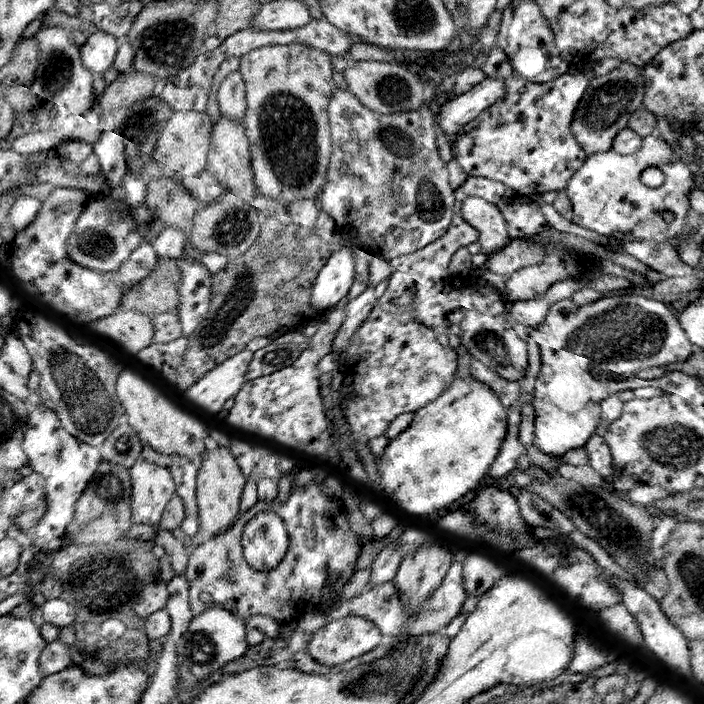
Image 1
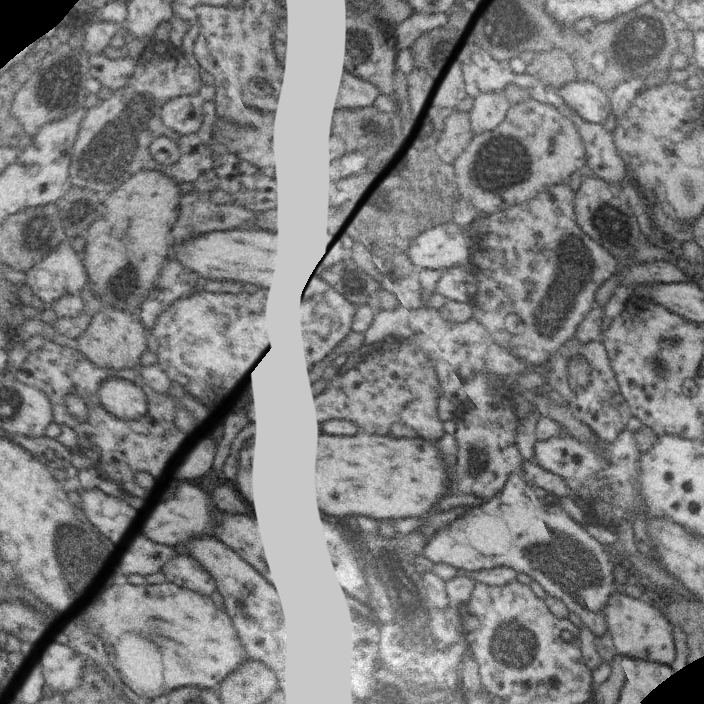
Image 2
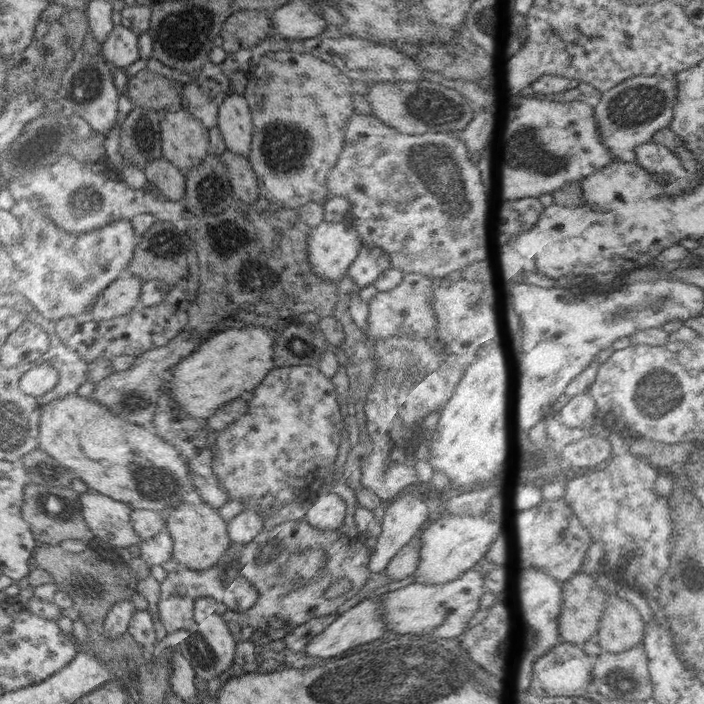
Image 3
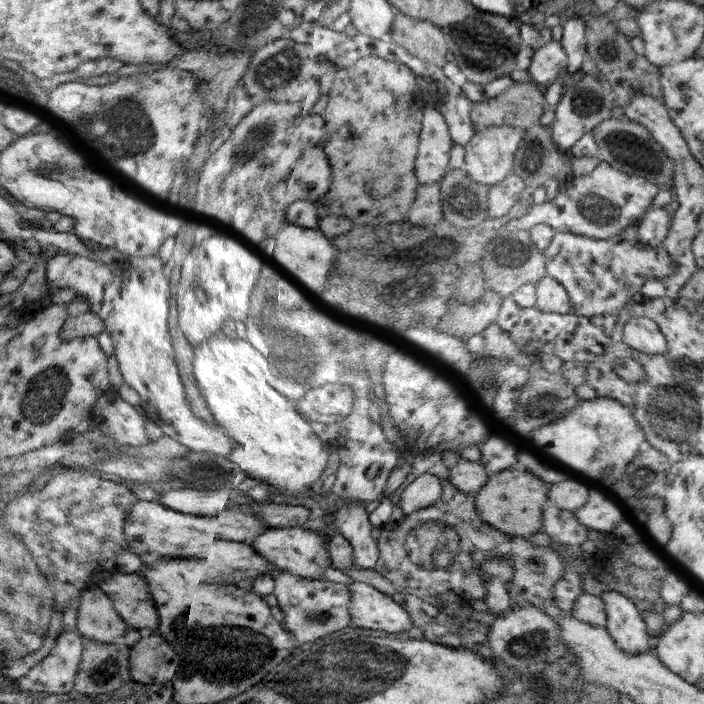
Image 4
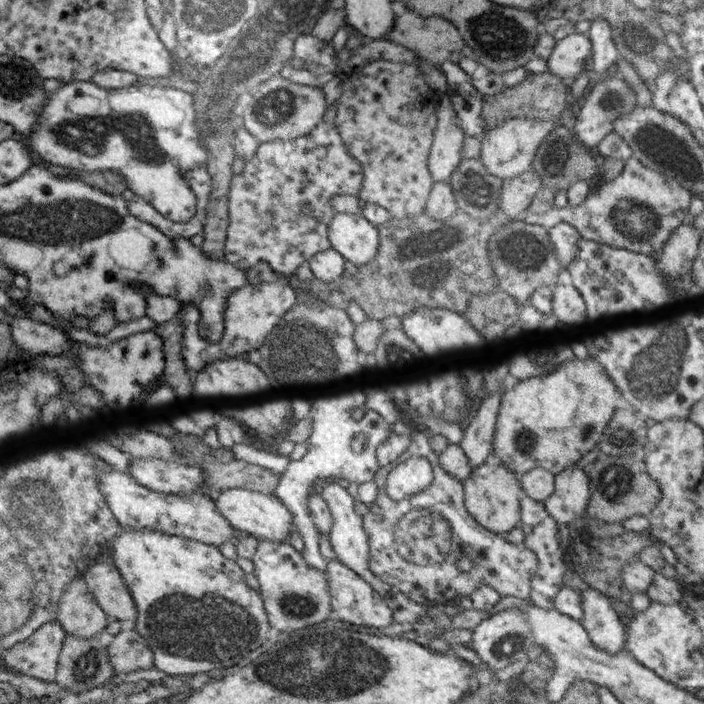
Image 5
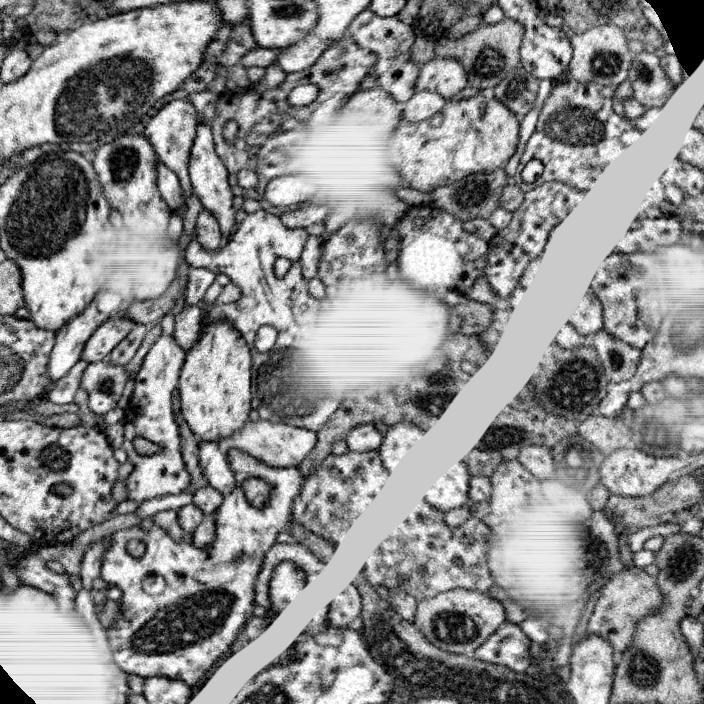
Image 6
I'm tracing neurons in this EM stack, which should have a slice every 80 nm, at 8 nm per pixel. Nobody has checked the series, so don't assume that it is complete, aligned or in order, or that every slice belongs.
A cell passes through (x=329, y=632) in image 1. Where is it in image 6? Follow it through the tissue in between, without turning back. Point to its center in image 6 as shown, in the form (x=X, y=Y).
(x=169, y=133)

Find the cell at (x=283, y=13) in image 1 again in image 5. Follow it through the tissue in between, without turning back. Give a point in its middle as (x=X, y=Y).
(x=368, y=12)

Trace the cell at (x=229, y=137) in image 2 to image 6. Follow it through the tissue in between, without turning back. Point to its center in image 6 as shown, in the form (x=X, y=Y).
(x=585, y=316)

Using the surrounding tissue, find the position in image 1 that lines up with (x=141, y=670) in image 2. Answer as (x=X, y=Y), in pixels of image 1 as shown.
(x=545, y=659)

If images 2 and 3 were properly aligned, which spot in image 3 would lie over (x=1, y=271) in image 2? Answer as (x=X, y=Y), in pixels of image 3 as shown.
(x=79, y=549)

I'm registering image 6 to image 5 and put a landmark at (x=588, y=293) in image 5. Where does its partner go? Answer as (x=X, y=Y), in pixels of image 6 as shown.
(x=612, y=308)

